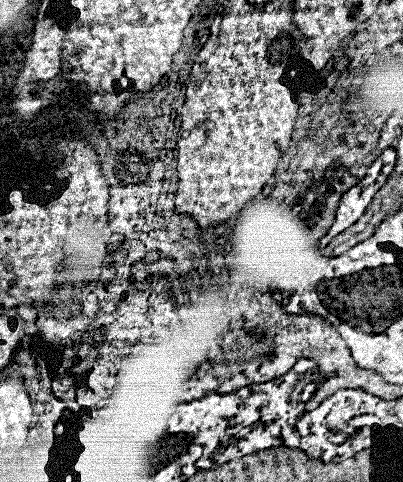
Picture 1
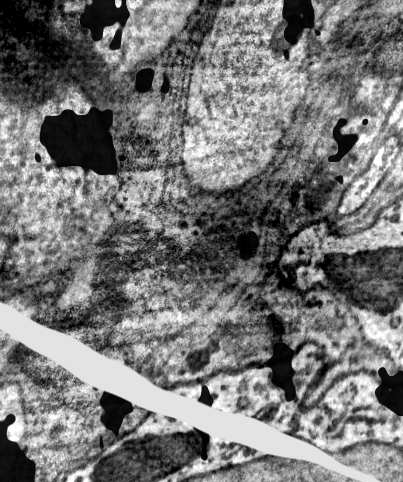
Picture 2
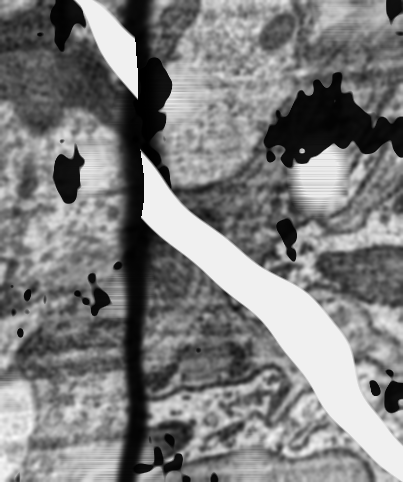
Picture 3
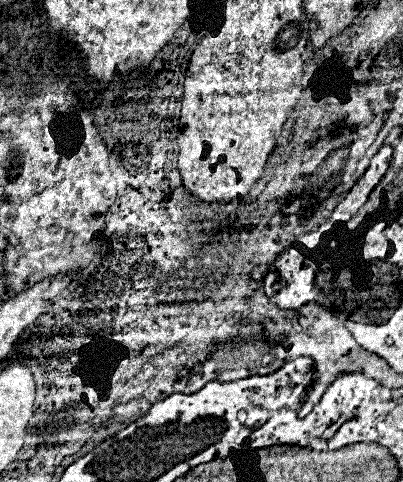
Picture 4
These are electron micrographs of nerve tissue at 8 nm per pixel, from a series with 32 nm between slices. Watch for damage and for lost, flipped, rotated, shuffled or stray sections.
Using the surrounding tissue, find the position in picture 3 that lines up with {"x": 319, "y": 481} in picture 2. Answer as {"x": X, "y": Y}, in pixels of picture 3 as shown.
{"x": 292, "y": 481}

